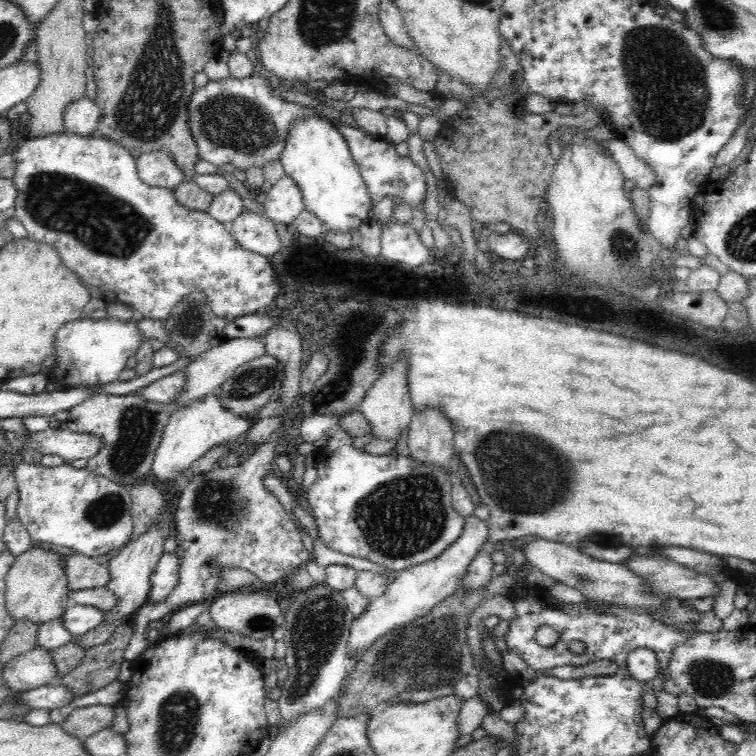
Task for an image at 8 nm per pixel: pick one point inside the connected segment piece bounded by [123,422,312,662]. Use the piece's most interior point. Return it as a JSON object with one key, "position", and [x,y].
{"position":[226,517]}

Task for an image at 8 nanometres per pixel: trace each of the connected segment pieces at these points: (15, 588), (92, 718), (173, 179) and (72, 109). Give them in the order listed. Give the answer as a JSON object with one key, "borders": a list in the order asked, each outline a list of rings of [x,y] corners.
{"borders":[[[[32,542],[30,548],[19,554],[5,576],[4,605],[15,621],[24,619],[42,624],[55,618],[61,618],[70,604],[68,581],[64,571],[64,555],[44,550],[38,542]]],[[[86,705],[76,708],[64,722],[58,725],[68,734],[84,741],[95,732],[110,727],[116,716],[117,711],[114,710],[114,706]]],[[[166,152],[141,154],[136,160],[136,171],[148,186],[174,189],[184,183],[184,173]]],[[[87,95],[67,104],[63,112],[64,128],[66,133],[90,137],[96,135],[99,110],[95,100]]]]}

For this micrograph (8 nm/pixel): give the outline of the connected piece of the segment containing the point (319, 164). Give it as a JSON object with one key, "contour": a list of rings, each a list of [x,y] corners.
{"contour":[[[306,115],[289,124],[286,148],[280,162],[285,174],[300,189],[304,208],[318,217],[324,232],[339,230],[344,233],[359,226],[372,213],[370,195],[357,164],[352,159],[346,139],[336,125],[323,115]]]}

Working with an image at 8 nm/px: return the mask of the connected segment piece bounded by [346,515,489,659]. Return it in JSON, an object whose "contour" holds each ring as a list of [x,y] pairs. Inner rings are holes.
{"contour":[[[476,515],[467,516],[462,534],[443,553],[440,553],[435,559],[397,571],[394,581],[387,584],[384,594],[370,600],[370,604],[362,612],[362,616],[356,616],[352,620],[348,646],[346,646],[348,647],[348,658],[351,659],[357,655],[358,651],[364,652],[392,628],[411,623],[412,620],[424,616],[441,600],[448,598],[456,591],[460,586],[462,576],[466,576],[466,568],[470,566],[470,562],[474,560],[480,547],[487,541],[488,525],[487,522],[478,519]]]}

